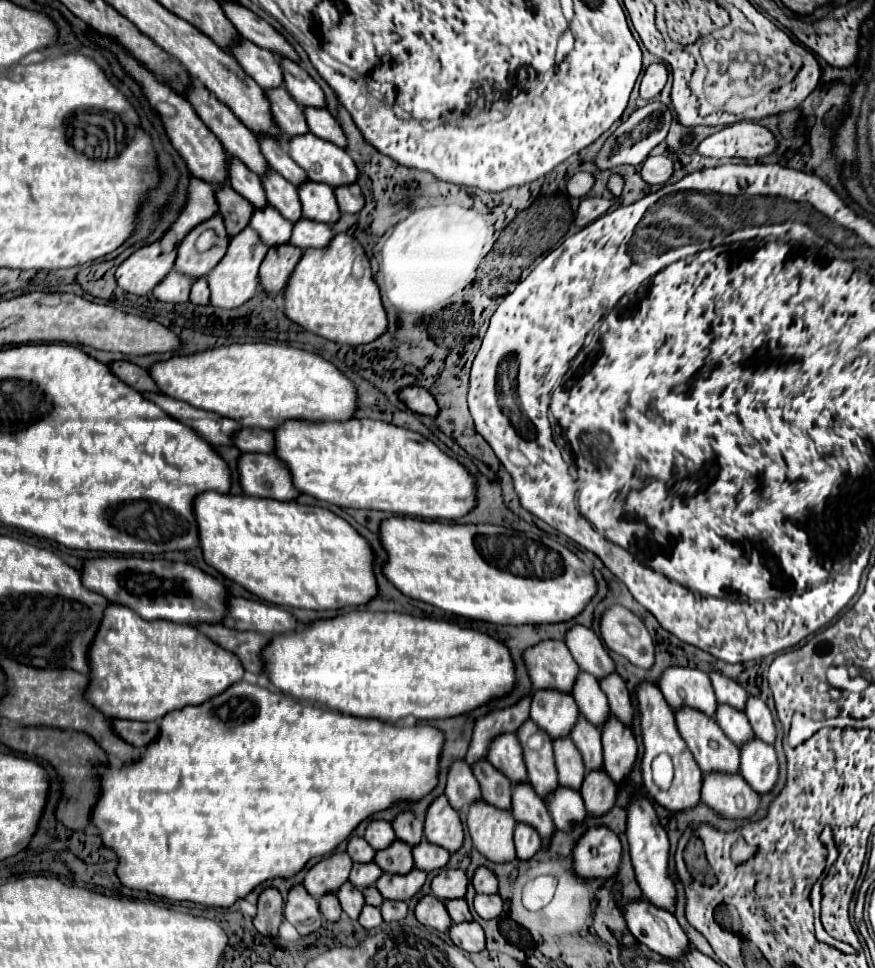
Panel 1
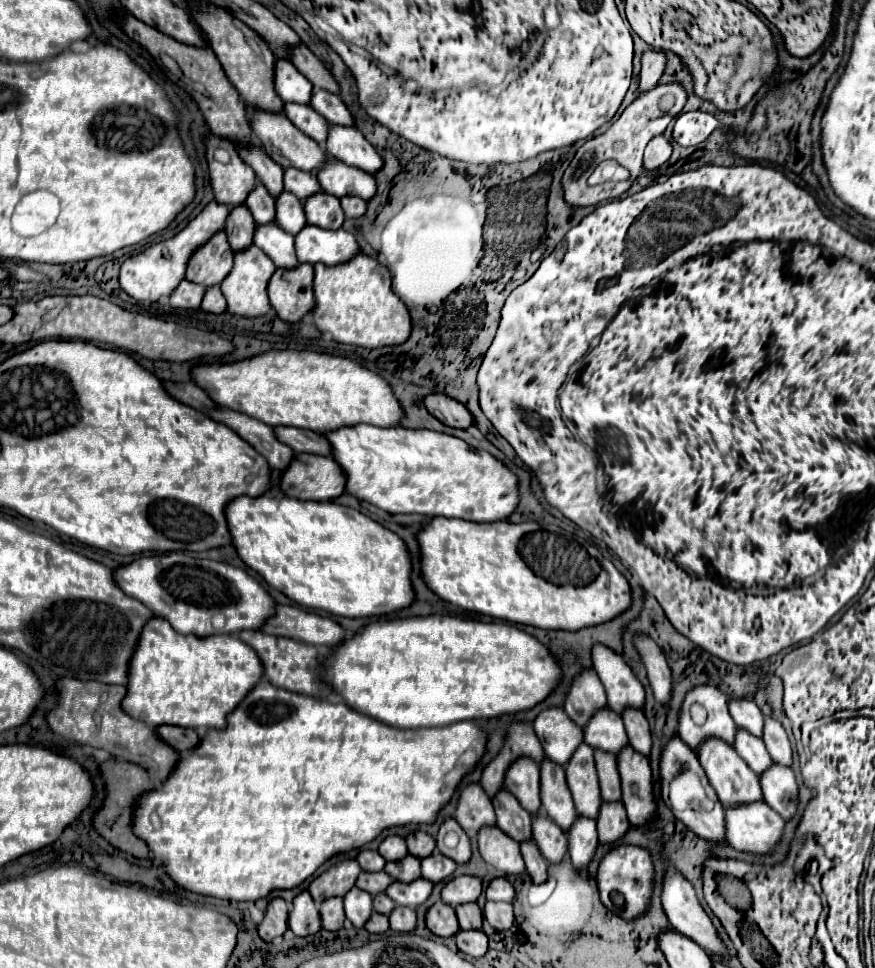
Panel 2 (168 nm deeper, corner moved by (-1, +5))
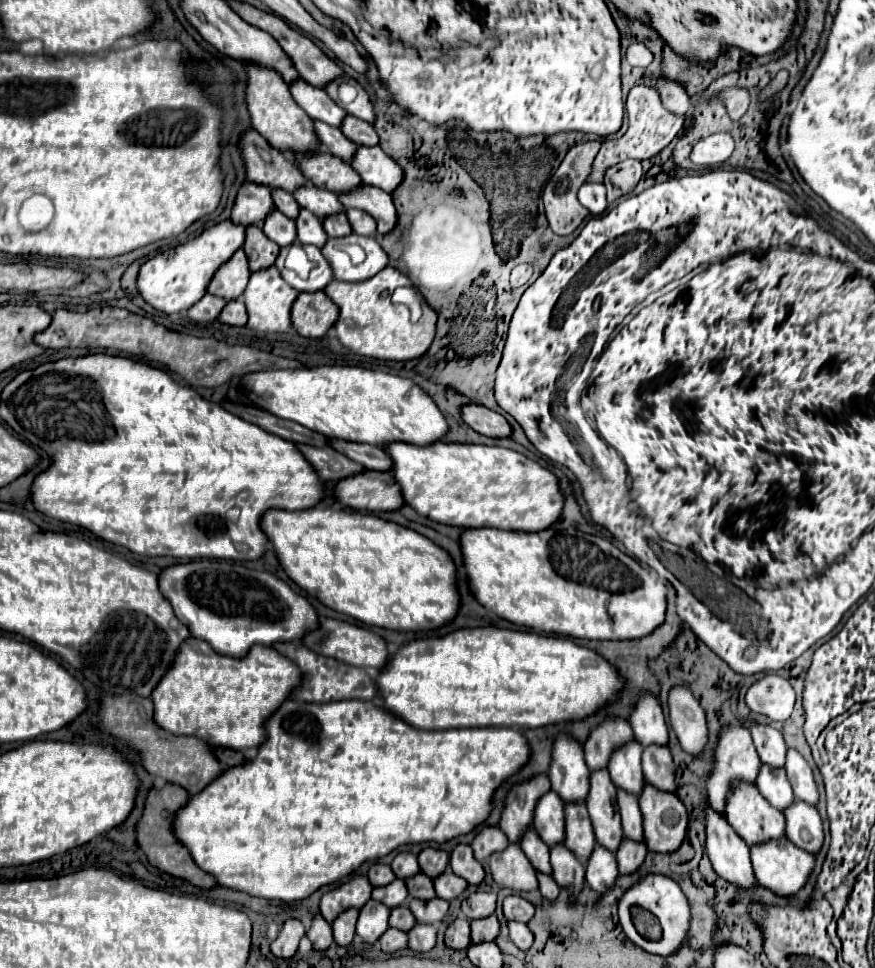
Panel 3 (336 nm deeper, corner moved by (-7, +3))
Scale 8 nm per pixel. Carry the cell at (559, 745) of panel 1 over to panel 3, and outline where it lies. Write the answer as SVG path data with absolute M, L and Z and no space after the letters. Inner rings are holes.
M606 769L592 771L590 791L586 795L586 807L592 819L596 841L610 851L616 851L624 837L620 819L616 817L614 799L616 799L616 787L614 783L610 783L608 771Z

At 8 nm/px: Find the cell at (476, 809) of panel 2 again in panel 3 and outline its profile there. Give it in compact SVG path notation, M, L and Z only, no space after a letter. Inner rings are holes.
M486 825L486 827L482 827L482 829L476 833L476 837L472 839L470 847L472 847L472 851L474 851L474 857L476 857L478 861L484 861L484 859L490 857L490 853L506 849L508 843L510 843L510 841L508 841L506 833L504 833L500 827L496 827L496 825Z

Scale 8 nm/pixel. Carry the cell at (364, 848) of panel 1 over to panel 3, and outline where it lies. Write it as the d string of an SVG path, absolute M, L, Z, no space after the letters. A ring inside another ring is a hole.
M374 863L374 865L370 865L370 869L368 869L368 879L370 879L370 883L372 883L374 887L380 887L380 885L392 883L392 881L396 879L396 875L394 875L394 871L390 869L390 865Z

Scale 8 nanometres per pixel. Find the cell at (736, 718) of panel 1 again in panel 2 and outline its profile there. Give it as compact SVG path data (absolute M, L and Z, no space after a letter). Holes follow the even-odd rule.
M738 729L734 749L758 777L762 773L766 773L774 763L764 747L764 741L756 741L756 737L748 737L748 733L744 733L744 729Z

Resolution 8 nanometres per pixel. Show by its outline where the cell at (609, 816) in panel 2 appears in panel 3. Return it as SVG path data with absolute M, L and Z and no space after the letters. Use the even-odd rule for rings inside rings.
M622 839L622 847L618 847L616 851L616 861L618 861L618 869L620 873L632 873L636 871L646 855L646 845L642 841L630 841L630 839Z

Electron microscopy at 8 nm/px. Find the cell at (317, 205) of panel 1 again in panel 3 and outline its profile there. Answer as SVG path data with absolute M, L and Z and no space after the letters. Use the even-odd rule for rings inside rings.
M340 211L340 215L328 215L324 221L324 231L328 233L328 237L344 237L352 233L352 227L348 223L348 217L344 211Z

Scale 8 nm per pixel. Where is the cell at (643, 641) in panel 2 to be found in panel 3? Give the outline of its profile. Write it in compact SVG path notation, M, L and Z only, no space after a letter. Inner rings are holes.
M674 685L668 693L670 725L684 751L698 755L708 739L706 717L686 685Z

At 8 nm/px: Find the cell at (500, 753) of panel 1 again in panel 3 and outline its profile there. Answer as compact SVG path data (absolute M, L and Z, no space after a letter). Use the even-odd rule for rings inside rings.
M550 789L548 795L542 795L534 809L534 829L544 839L546 845L556 845L564 841L564 811L562 799Z

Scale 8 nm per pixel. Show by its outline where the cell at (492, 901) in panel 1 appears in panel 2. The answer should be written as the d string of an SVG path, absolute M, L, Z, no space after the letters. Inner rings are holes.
M488 901L484 907L484 917L496 931L508 931L514 925L514 911L508 903Z

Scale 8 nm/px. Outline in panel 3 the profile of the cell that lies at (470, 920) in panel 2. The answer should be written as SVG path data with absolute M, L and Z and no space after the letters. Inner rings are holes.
M490 915L486 919L474 919L470 921L470 929L472 929L472 943L482 943L482 941L494 941L498 931L500 931L500 923L496 919L496 915Z

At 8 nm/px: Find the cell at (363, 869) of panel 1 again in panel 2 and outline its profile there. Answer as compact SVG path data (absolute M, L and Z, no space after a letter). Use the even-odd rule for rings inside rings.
M380 871L380 873L360 873L358 881L356 881L356 887L370 893L372 897L378 895L378 893L384 893L392 883L392 877L388 877L388 873Z

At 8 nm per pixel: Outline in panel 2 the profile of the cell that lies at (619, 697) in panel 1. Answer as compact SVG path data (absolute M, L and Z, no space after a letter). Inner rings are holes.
M628 709L624 711L622 719L626 725L626 733L630 737L630 747L640 755L648 757L652 751L652 731L644 713L638 709Z

